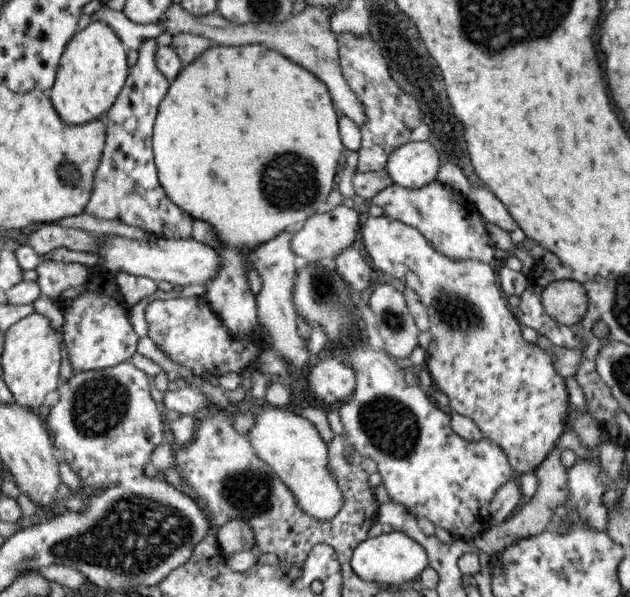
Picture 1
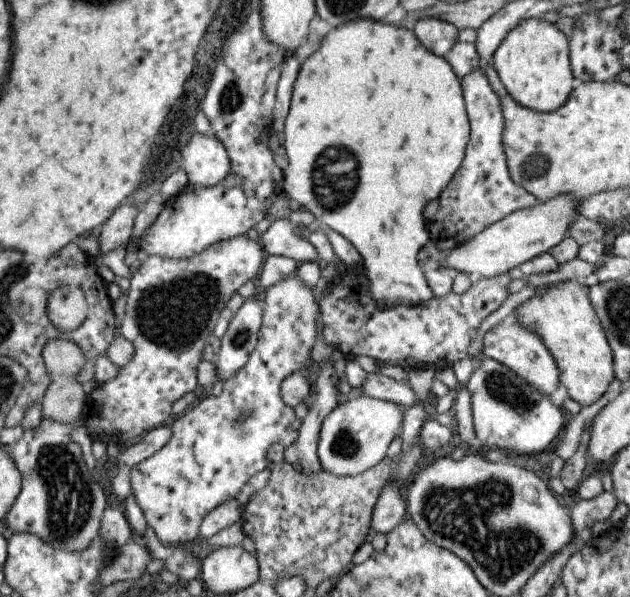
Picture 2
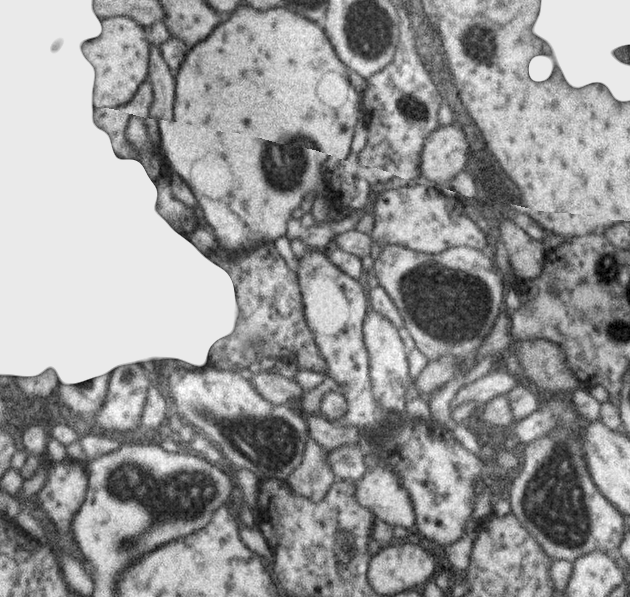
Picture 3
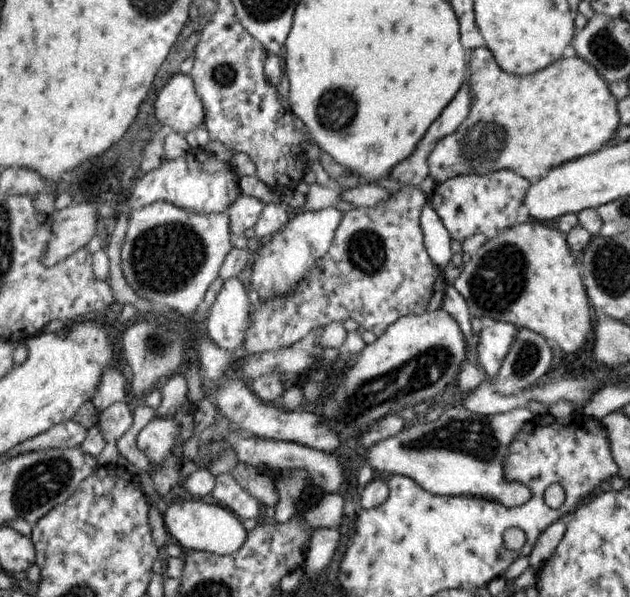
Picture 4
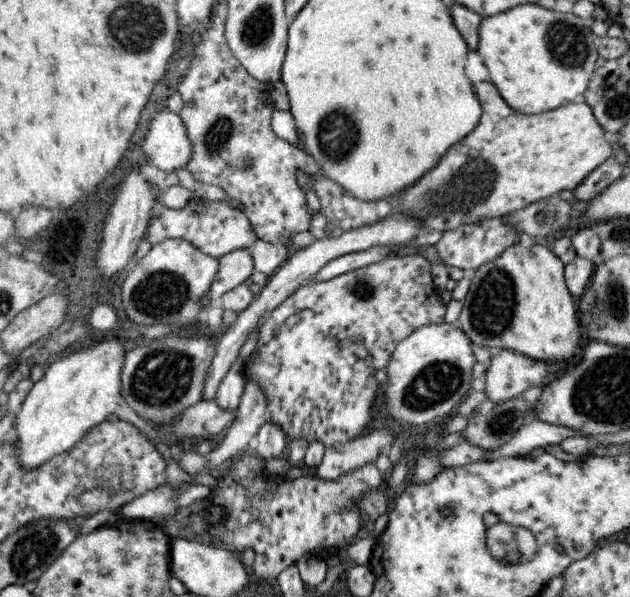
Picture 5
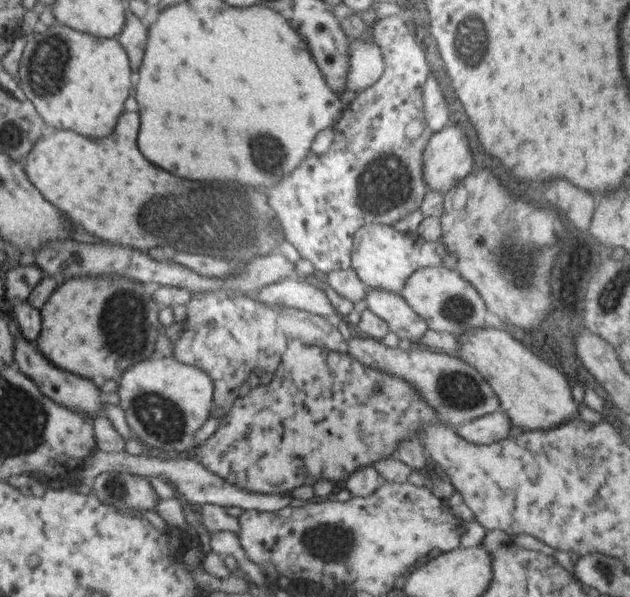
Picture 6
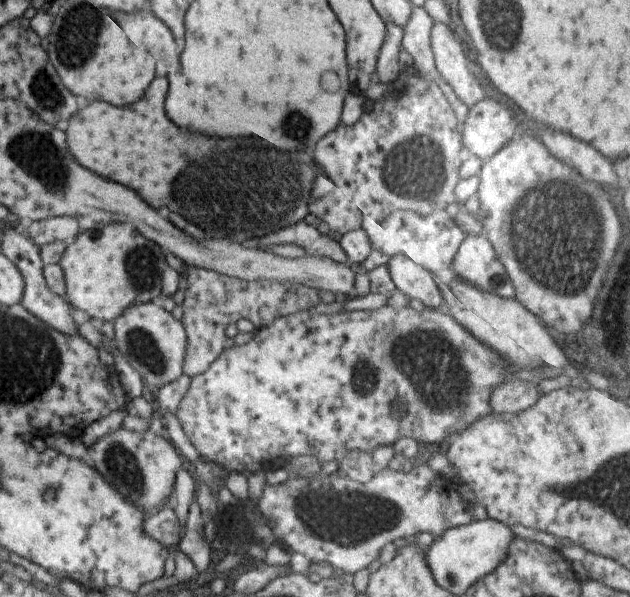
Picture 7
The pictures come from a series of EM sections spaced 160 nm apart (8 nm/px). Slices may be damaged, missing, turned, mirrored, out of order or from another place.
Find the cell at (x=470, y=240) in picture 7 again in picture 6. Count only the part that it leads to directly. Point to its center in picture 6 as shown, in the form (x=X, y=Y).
(x=450, y=305)

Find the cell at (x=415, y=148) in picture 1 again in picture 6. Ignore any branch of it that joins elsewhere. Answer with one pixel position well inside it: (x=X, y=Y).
(x=447, y=160)

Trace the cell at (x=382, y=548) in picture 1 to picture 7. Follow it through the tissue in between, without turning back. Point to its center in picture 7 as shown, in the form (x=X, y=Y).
(x=461, y=556)

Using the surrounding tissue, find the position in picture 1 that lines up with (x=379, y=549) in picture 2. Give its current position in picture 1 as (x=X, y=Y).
(x=258, y=558)

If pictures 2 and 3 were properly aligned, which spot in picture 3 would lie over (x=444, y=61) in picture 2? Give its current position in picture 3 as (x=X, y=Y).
(x=194, y=63)

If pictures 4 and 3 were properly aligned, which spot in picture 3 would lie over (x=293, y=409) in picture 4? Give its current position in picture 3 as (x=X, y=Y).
(x=320, y=445)

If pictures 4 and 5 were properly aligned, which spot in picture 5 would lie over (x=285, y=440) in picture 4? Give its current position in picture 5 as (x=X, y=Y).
(x=295, y=480)

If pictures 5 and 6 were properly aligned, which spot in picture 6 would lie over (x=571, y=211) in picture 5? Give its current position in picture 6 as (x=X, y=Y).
(x=36, y=253)

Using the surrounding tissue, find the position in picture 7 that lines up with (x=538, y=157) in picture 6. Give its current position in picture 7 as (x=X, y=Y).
(x=572, y=148)

